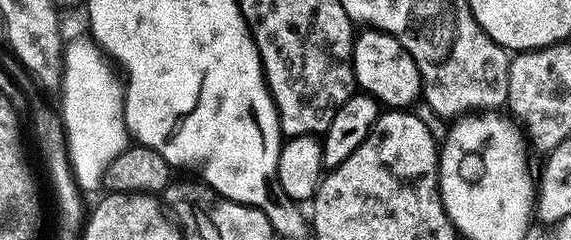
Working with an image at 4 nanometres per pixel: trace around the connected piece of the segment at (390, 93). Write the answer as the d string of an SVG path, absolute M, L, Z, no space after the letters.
M363 30L355 37L355 49L353 50L353 70L355 71L356 85L366 95L372 96L379 101L380 105L386 106L391 110L407 110L412 107L411 103L421 96L421 85L419 83L419 71L417 62L387 32L378 30Z

